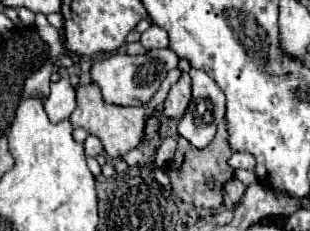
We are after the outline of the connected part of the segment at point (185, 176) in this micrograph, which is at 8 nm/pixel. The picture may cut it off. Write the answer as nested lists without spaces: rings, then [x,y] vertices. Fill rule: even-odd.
[[[222,120],[218,124],[218,132],[214,140],[206,148],[194,148],[186,138],[176,136],[178,140],[178,150],[174,160],[168,164],[168,174],[172,182],[172,192],[182,198],[184,202],[190,202],[198,208],[212,208],[218,210],[222,206],[222,186],[234,176],[234,170],[228,164],[228,158],[234,154],[234,150],[228,144],[228,130],[226,122]],[[208,182],[214,182],[214,188],[208,186]]]

